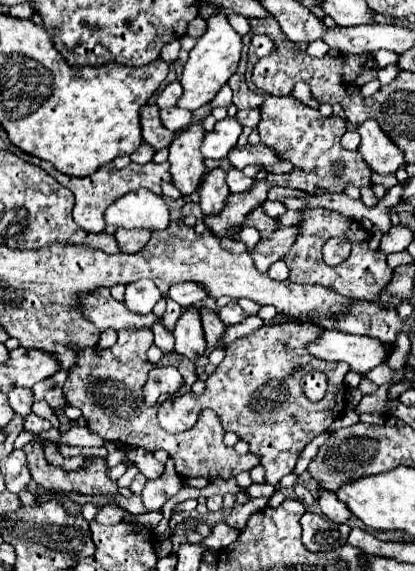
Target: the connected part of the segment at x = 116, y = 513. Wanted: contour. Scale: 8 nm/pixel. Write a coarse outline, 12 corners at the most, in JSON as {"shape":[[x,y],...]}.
{"shape":[[105,506],[95,520],[119,524],[125,512],[117,506]]}

